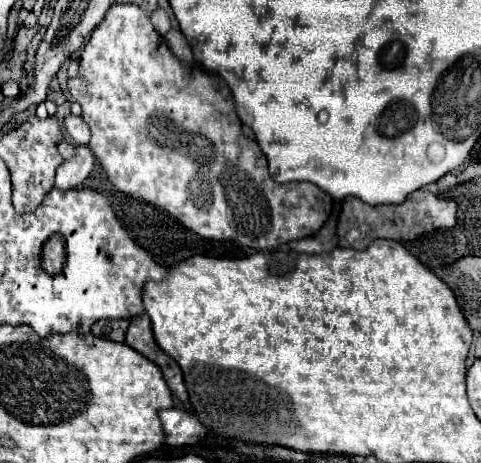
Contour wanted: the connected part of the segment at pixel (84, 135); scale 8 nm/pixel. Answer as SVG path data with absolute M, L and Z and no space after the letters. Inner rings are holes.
M73 114L67 116L65 118L65 130L75 140L75 144L87 146L89 140L91 140L91 130L89 130L89 126L85 124L85 120L81 116L73 116Z

